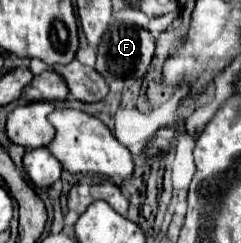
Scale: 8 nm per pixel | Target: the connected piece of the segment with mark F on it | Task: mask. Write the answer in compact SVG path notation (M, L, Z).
M112 21L106 29L106 33L100 39L98 45L98 59L94 69L106 79L130 79L130 77L144 77L146 69L154 57L154 37L150 31L138 27L138 25L128 25L124 21Z

